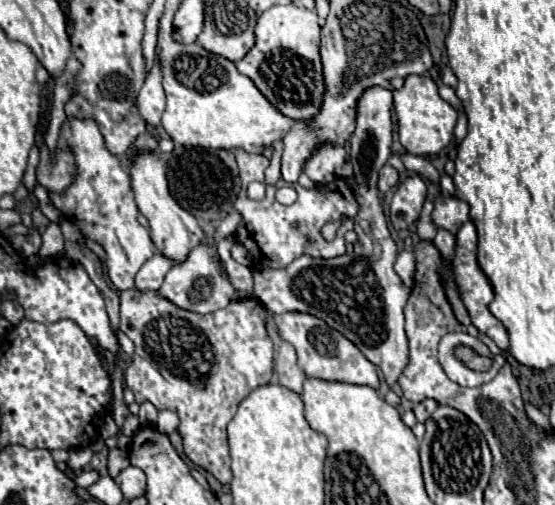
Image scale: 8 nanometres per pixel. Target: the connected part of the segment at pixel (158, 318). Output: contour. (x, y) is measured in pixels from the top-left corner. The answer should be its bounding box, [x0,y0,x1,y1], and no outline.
[120,288,274,484]

